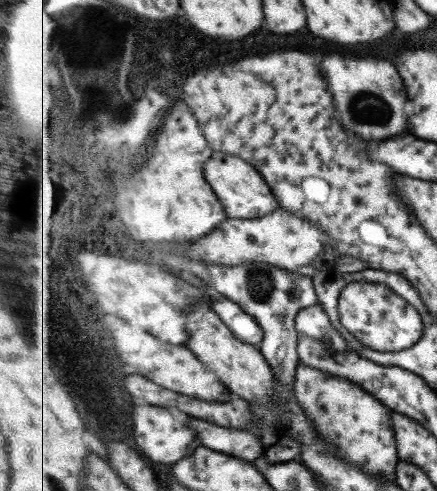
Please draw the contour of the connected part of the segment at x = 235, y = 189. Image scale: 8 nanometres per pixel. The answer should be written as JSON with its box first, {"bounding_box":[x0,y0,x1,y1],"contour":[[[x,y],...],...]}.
{"bounding_box":[204,152,280,219],"contour":[[[214,152],[204,165],[204,173],[207,174],[208,182],[215,190],[216,195],[227,209],[228,217],[244,219],[256,219],[275,212],[280,208],[280,203],[274,195],[272,186],[268,184],[262,171],[243,157],[235,156],[226,152]]]}

